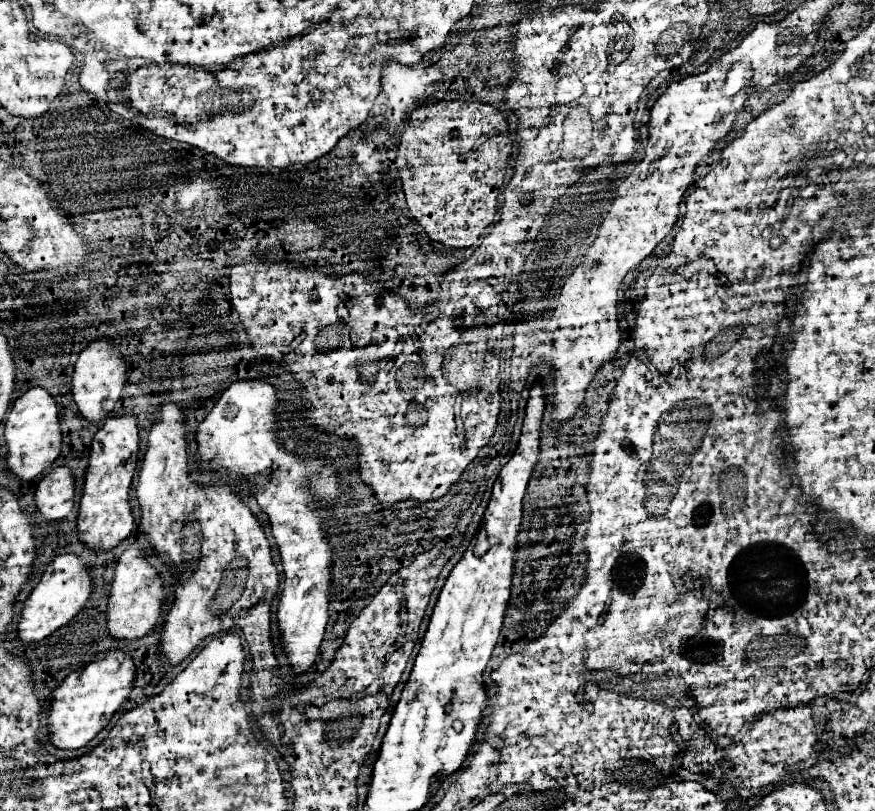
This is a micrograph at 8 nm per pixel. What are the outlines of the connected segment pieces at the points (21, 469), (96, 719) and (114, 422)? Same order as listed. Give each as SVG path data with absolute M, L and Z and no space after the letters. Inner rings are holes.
M31 387L25 395L21 395L5 419L5 441L7 467L19 479L33 481L37 475L51 469L55 459L61 455L61 421L55 397L43 387Z
M121 649L99 653L89 665L69 673L51 695L49 733L55 747L79 749L85 747L115 715L115 711L129 699L137 675L135 659Z
M135 415L107 417L103 427L95 433L91 441L91 457L85 475L85 489L79 507L79 537L93 549L109 551L117 547L133 531L133 511L131 511L131 481L137 467L139 455L139 425Z

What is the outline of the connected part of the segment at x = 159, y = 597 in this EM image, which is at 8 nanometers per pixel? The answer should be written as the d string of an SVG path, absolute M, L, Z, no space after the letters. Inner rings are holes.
M135 541L117 561L115 579L109 593L107 605L107 627L111 637L115 639L139 639L145 637L159 623L165 603L165 585L161 575L149 567L147 557L143 555L143 547Z

